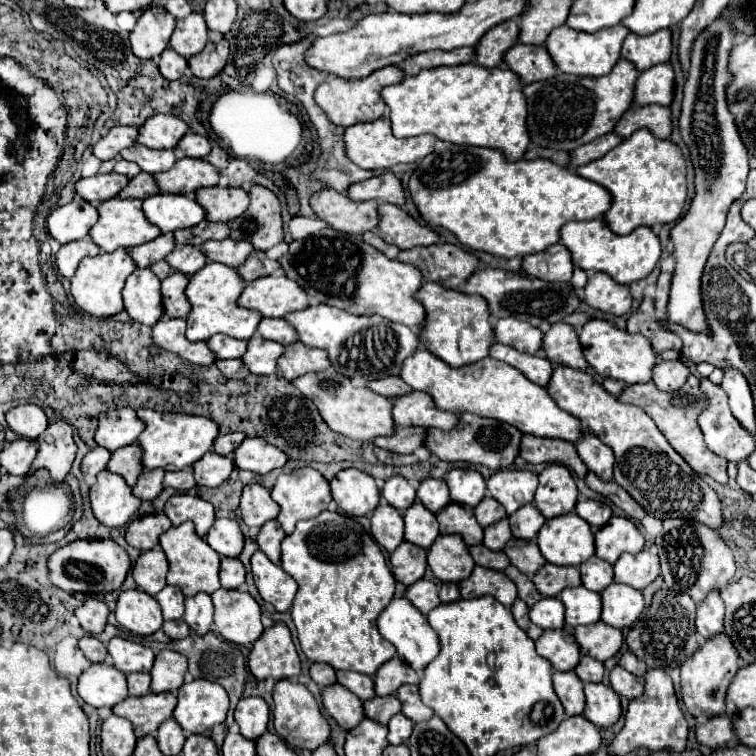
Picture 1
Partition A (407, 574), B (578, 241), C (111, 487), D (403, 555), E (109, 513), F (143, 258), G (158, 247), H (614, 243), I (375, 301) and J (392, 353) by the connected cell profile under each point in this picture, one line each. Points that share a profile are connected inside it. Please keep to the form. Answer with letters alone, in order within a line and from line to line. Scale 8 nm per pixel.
A D
B H
C E
F G
I
J

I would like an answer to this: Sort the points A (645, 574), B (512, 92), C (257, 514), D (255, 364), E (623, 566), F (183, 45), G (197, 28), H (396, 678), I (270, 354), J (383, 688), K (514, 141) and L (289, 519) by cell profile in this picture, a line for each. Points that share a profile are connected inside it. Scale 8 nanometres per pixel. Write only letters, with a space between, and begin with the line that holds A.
A E
B K
C
D I
F G
H J
L

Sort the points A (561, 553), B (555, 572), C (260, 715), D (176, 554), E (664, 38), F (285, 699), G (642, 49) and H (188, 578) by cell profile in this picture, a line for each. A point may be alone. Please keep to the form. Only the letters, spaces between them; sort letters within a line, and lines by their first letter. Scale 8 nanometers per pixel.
A
B
C
D H
E G
F

